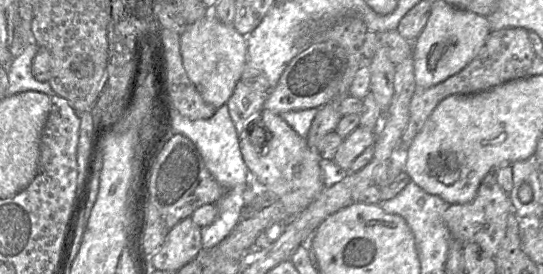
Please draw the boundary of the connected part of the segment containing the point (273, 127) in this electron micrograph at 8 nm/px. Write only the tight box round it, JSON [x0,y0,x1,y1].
[240,108,329,220]

